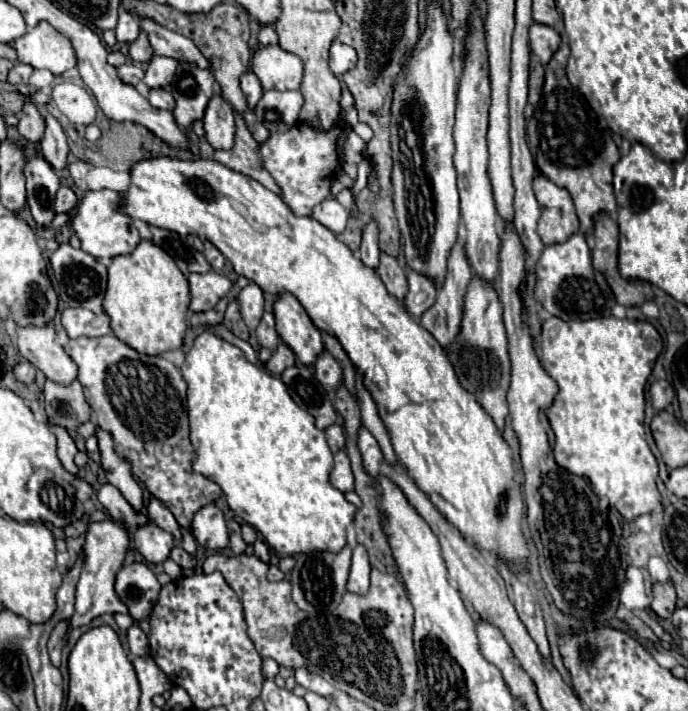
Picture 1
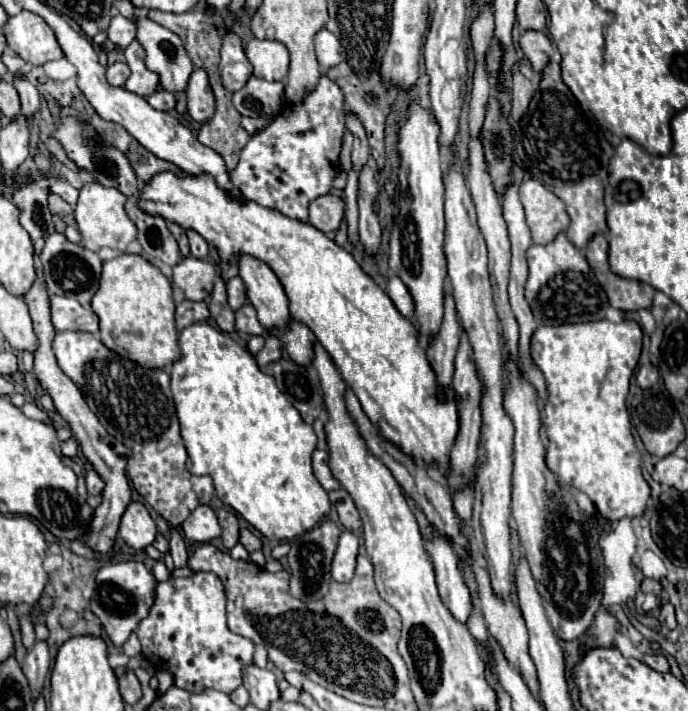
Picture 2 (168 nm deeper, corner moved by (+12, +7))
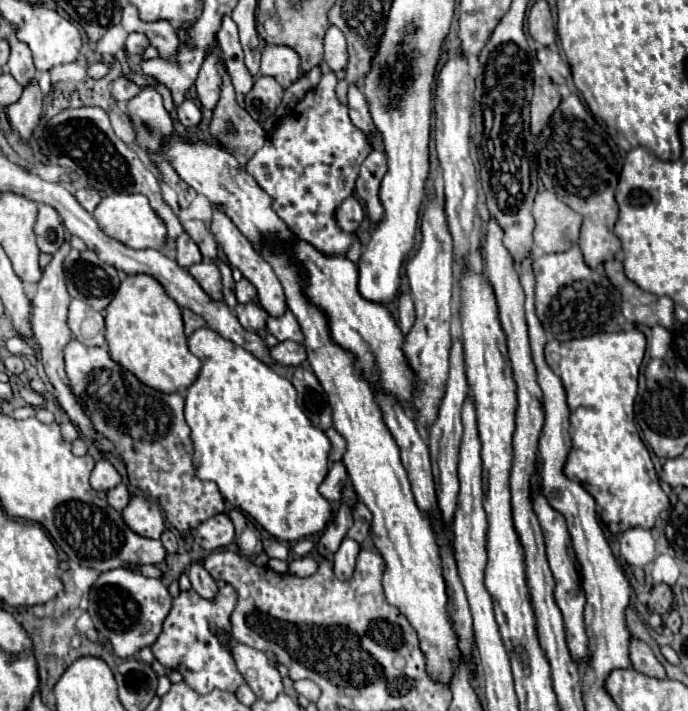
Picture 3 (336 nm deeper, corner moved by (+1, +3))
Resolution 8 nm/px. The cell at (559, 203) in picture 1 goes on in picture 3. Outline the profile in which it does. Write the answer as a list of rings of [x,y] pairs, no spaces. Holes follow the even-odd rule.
[[[543,190],[543,192],[537,194],[535,204],[533,204],[533,218],[537,222],[535,232],[533,232],[535,246],[541,248],[547,254],[551,254],[551,252],[565,252],[579,240],[579,228],[581,228],[583,216],[573,212],[567,204],[563,204],[553,192]]]

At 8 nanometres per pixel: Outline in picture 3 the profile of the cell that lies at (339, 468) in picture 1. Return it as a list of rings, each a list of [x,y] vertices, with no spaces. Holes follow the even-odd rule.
[[[335,462],[327,474],[327,478],[323,480],[323,484],[319,486],[319,492],[329,500],[329,502],[339,502],[341,498],[341,488],[347,482],[347,470],[343,466],[343,462]]]

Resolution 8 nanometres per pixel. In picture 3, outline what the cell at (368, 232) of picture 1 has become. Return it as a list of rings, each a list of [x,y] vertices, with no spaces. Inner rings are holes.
[[[351,84],[351,86],[349,86],[347,106],[349,106],[349,118],[353,120],[353,124],[355,124],[359,130],[371,134],[371,132],[373,132],[371,116],[367,114],[367,102],[365,102],[363,92],[359,90],[357,84]]]

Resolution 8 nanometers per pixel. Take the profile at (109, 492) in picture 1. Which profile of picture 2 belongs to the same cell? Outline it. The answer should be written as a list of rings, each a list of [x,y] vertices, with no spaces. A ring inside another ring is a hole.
[[[90,470],[86,474],[86,488],[88,488],[88,494],[92,494],[92,496],[102,494],[102,490],[104,490],[104,482],[102,482],[102,478],[94,470]]]

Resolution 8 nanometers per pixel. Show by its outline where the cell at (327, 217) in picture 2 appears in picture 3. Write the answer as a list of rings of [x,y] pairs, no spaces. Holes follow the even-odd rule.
[[[347,198],[335,212],[335,220],[337,224],[345,230],[345,232],[355,232],[357,226],[363,222],[365,218],[365,212],[363,212],[363,206],[359,204],[357,198]]]

